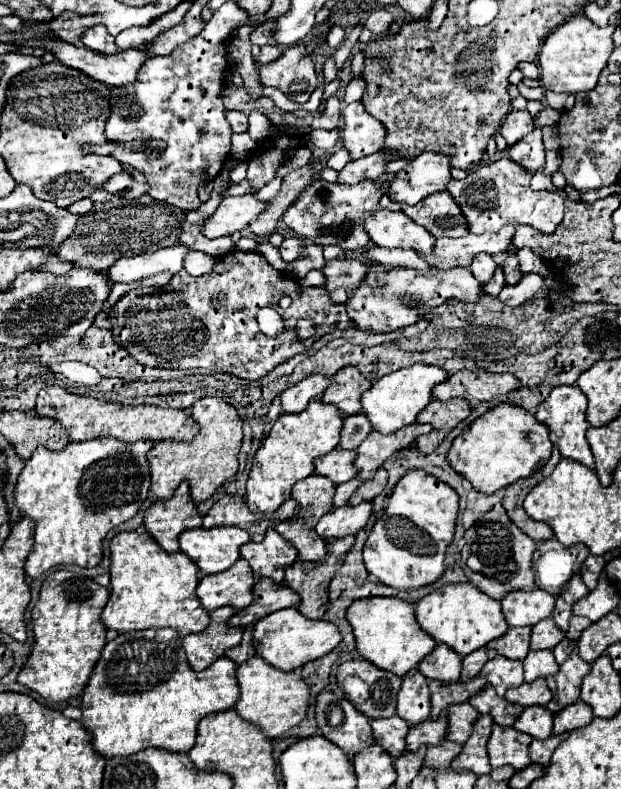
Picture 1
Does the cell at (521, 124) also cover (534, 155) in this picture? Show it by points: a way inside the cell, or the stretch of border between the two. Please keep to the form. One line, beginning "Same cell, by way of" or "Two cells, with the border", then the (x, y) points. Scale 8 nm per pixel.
Two cells, with the border (509, 146), (515, 145), (518, 141), (520, 141), (520, 139), (523, 139), (526, 135), (528, 135), (528, 133), (531, 133), (535, 128)

